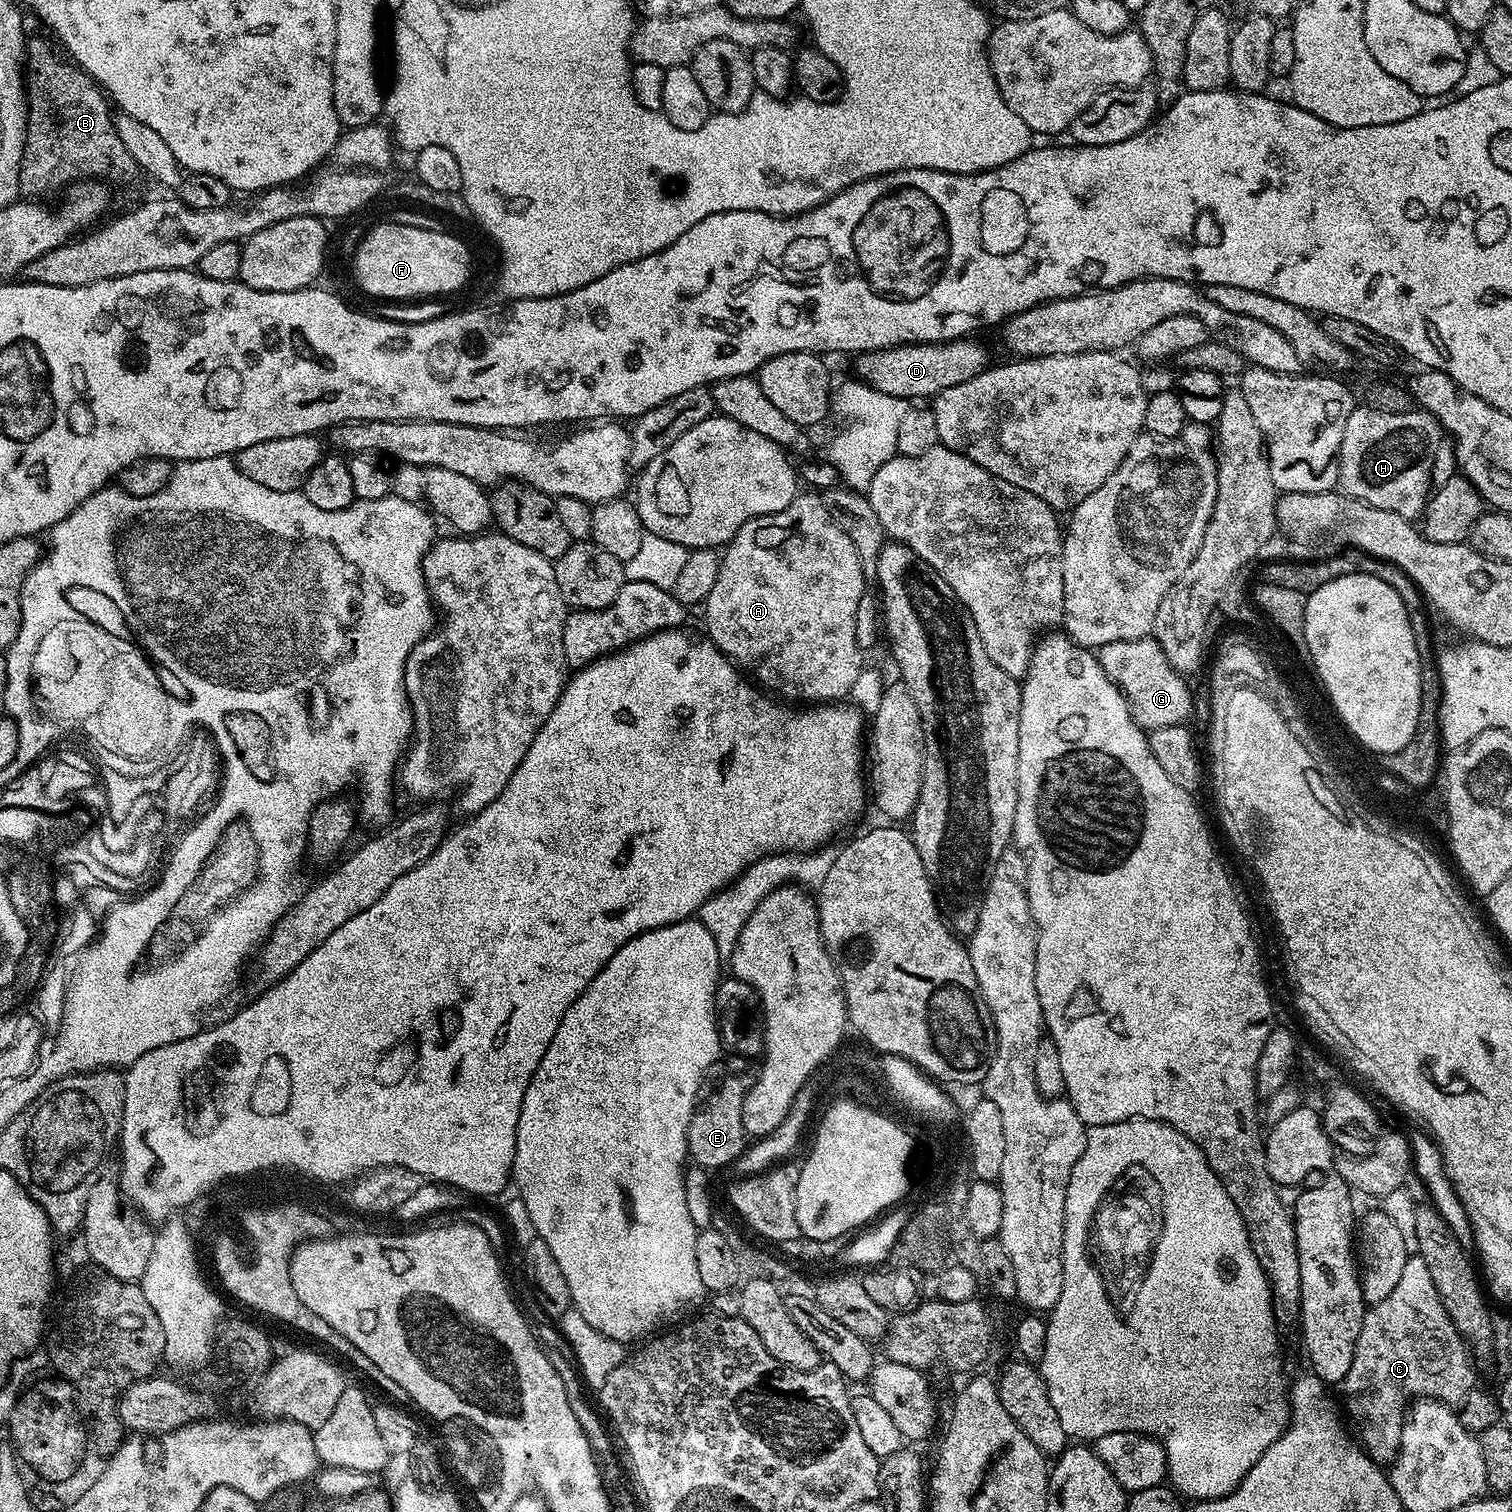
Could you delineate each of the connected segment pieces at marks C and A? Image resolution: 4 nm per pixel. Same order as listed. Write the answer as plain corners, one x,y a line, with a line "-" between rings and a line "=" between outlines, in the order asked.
1418,1254
1409,1255
1393,1292
1365,1311
1362,1330
1354,1346
1354,1362
1350,1362
1350,1370
1342,1382
1347,1419
1356,1423
1359,1443
1375,1464
1388,1466
1396,1459
1402,1442
1404,1418
1413,1402
1427,1398
1453,1406
1464,1403
1466,1394
1478,1384
1472,1360
1473,1353
1442,1306
1442,1298
1434,1286
1434,1278
1430,1278
1430,1270
1426,1270
1426,1262
=
797,494
790,506
786,506
786,510
778,510
774,514
766,514
746,522
740,527
738,534
734,534
734,538
728,541
720,558
718,582
714,582
714,590
710,590
702,605
704,624
708,627
706,635
712,644
718,646
718,650
722,650
722,654
733,664
746,670
747,675
754,678
761,689
779,694
788,702
840,702
851,693
854,682
858,682
858,674
866,667
866,661
860,657
863,656
862,649
858,646
858,638
854,634
854,614
858,610
858,602
866,594
866,577
862,562
858,558
858,550
854,550
854,542
846,538
846,530
842,530
842,526
838,526
838,522
830,518
830,510
826,510
819,495
808,495
812,496

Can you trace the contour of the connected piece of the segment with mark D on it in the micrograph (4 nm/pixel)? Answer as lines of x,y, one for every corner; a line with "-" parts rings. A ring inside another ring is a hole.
976,338
945,340
942,344
900,344
896,348
880,348
876,352
861,352
855,357
855,375
874,390
882,390
882,394
894,394
909,402
915,401
915,396
935,398
942,390
950,386
958,386
958,382
970,382
970,378
982,374
989,368
987,346
972,339

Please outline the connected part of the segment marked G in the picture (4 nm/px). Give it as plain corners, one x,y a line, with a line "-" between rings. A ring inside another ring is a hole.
1155,638
1106,642
1098,650
1102,670
1128,699
1128,709
1139,728
1155,730
1176,728
1192,712
1192,692
1183,675
1170,666
1166,654

